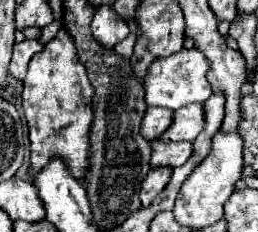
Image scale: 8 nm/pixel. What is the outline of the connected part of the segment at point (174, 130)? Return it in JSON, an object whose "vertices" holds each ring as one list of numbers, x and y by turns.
{"vertices":[[192,103,174,111,170,127,158,137,160,141,194,141,194,135,202,131,202,105]]}

